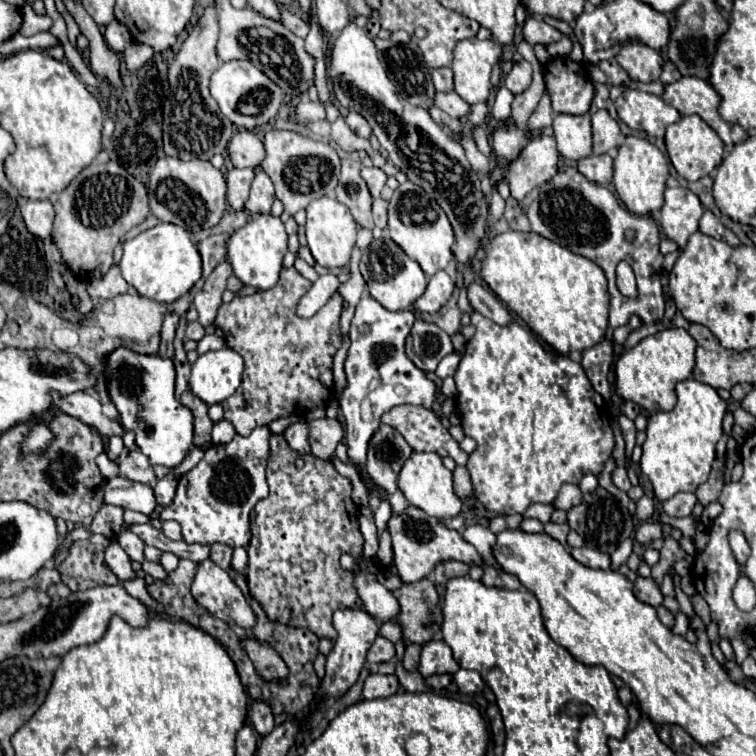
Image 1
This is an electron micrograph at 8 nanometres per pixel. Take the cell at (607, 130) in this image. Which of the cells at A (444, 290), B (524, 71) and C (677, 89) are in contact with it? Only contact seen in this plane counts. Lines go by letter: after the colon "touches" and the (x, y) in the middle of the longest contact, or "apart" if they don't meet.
A: apart
B: apart
C: apart

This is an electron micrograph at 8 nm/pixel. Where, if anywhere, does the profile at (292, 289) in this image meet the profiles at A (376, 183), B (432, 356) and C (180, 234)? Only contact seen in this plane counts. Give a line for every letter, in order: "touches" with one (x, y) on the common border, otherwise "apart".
A: apart
B: apart
C: apart

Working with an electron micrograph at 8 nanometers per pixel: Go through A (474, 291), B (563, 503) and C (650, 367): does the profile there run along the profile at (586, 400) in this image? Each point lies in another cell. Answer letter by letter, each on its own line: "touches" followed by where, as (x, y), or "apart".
A: touches (492, 319)
B: touches (562, 486)
C: apart

